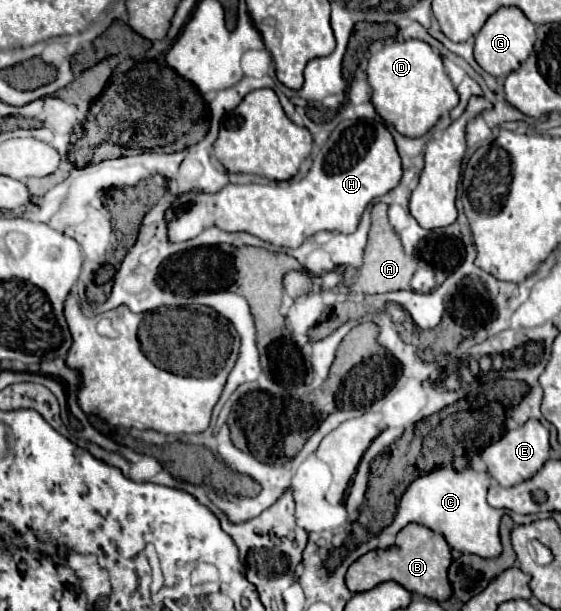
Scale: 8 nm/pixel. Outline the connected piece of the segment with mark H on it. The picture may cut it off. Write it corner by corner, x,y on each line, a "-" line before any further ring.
380,118
342,120
314,156
310,172
294,184
228,184
216,194
204,194
198,190
180,194
164,212
168,240
186,242
210,226
224,232
248,232
282,248
298,248
308,236
320,230
352,234
366,206
374,198
396,188
400,178
400,156
386,124

